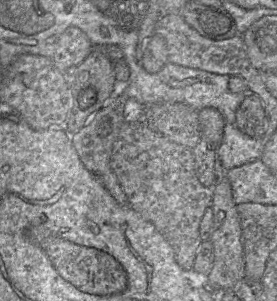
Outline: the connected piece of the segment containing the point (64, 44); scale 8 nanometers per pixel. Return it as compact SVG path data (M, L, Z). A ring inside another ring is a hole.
M71 26L59 37L51 59L61 72L65 72L70 67L81 64L93 49L88 36L81 29Z

